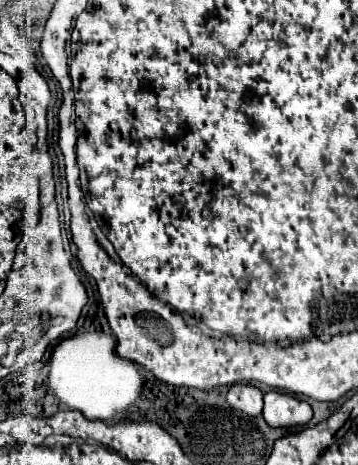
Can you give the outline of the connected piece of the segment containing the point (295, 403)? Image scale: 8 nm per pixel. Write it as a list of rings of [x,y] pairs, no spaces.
[[[265,393],[263,419],[271,427],[301,427],[307,425],[311,415],[313,411],[307,401],[301,401],[289,393]]]

